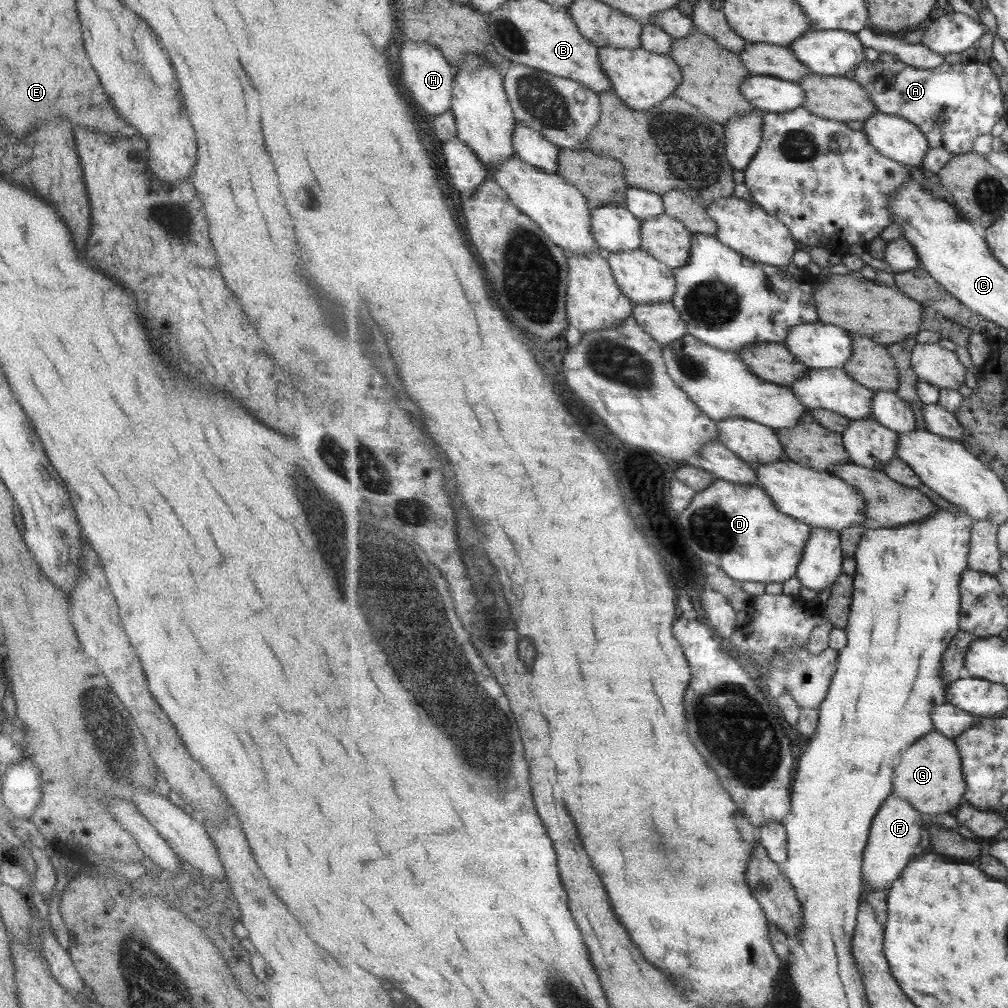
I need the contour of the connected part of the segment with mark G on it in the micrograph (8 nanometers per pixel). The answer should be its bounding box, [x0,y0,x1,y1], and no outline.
[894,730,967,816]

